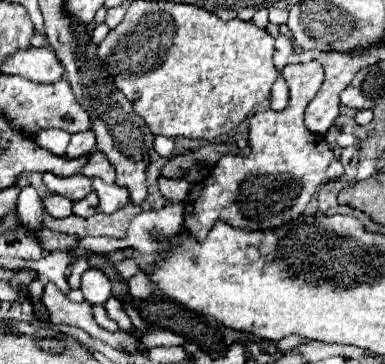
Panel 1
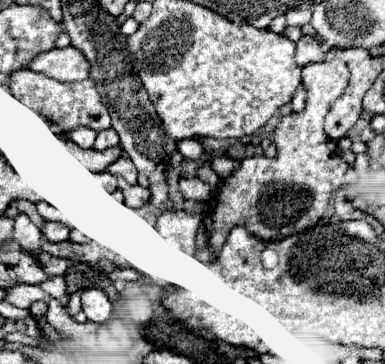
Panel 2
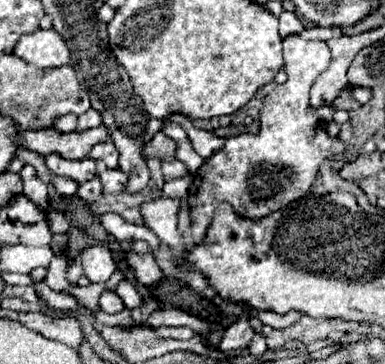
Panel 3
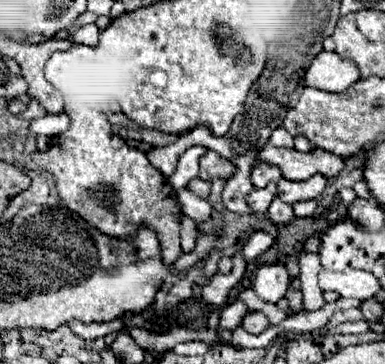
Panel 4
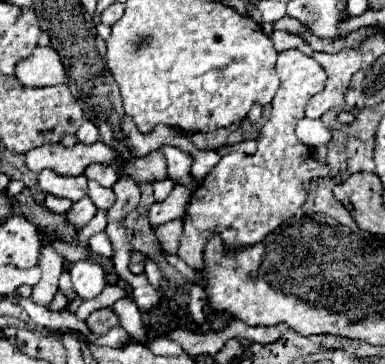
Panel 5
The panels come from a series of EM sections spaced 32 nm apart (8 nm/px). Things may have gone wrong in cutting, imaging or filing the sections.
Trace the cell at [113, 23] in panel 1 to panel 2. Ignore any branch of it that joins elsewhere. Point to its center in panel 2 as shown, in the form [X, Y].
[142, 13]

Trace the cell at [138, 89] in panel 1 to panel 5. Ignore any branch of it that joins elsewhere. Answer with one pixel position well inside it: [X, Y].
[183, 61]

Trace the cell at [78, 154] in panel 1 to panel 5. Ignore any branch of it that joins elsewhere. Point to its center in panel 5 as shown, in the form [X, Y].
[89, 135]

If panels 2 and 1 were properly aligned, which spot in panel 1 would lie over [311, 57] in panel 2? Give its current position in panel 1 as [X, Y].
[288, 55]

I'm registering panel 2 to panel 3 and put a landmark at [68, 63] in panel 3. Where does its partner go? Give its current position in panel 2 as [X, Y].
[89, 79]

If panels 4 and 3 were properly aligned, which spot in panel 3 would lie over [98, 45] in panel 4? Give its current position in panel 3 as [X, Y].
[277, 31]

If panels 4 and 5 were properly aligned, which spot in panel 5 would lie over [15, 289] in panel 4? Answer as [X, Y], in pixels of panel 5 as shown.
[344, 299]

